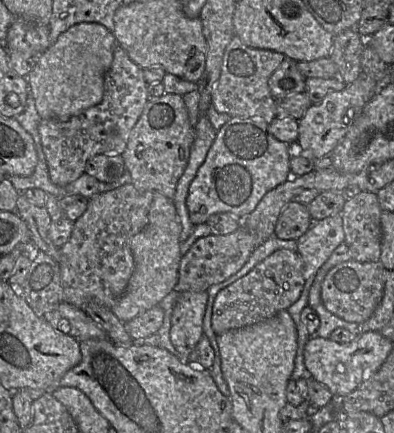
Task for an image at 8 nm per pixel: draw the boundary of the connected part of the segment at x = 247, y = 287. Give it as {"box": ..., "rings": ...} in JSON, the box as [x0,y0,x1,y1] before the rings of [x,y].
{"box":[212,249,303,335],"rings":[[[278,249],[243,277],[221,289],[213,304],[212,328],[216,335],[266,320],[294,304],[303,291],[303,261],[298,252]]]}

